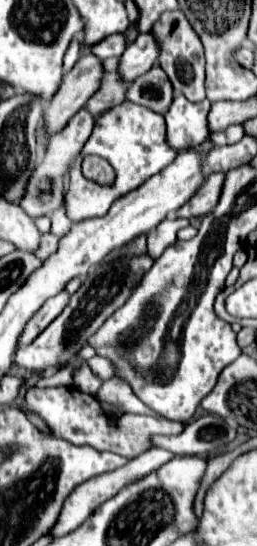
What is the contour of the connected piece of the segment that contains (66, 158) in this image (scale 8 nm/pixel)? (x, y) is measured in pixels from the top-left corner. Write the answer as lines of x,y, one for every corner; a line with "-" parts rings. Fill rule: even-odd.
82,108
74,118
70,118
70,122
66,124
66,128
62,128
62,132
50,136
46,146
46,156
42,164
38,164
38,168
34,170
34,176
30,178
30,188
26,188
26,200
22,200
20,204
32,218
52,214
52,210
56,210
64,202
64,176
68,172
70,162
80,154
82,146
90,138
94,122
96,122
94,116
86,108

